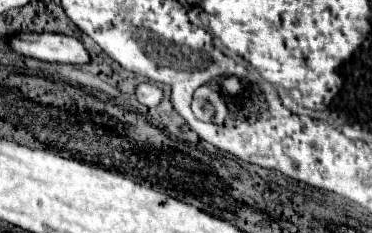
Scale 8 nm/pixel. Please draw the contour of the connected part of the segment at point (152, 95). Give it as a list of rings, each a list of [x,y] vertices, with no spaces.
[[[145,82],[145,84],[139,84],[137,86],[137,100],[141,102],[141,104],[145,104],[145,106],[157,106],[161,100],[163,100],[163,90],[159,88],[159,86],[155,86],[155,84],[149,84],[149,82]]]

